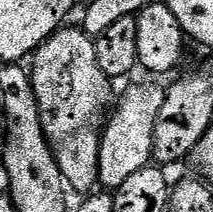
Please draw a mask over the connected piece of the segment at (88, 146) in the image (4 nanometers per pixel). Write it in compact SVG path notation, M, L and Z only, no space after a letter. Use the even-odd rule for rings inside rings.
M70 26L55 31L34 52L32 78L43 131L53 148L65 186L71 192L90 193L99 186L98 146L102 140L104 120L111 106L112 80L104 73L104 69L100 69L100 61L96 61L95 40L77 26Z

